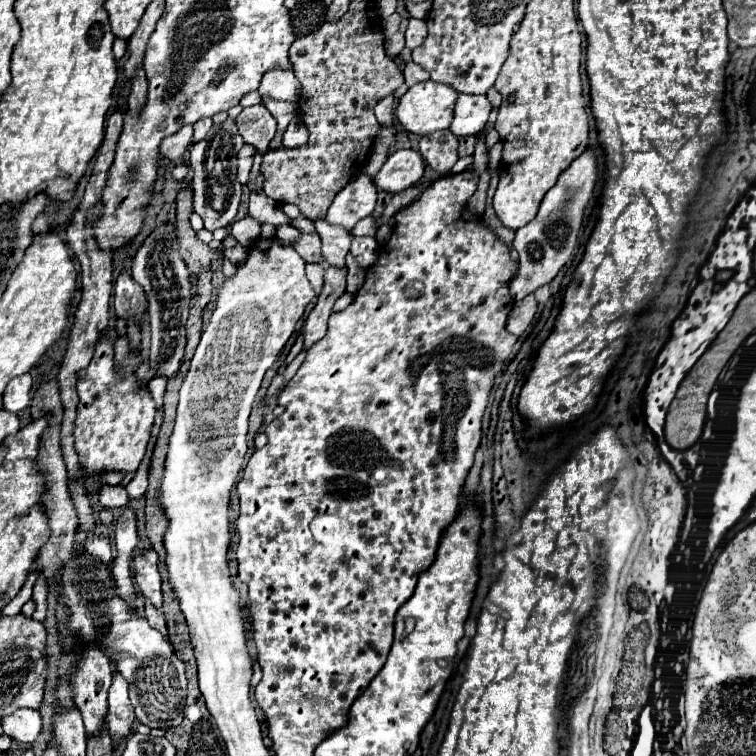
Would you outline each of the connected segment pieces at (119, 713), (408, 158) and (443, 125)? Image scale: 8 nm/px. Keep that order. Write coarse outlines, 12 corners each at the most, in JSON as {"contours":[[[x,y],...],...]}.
{"contours":[[[114,676],[108,692],[108,732],[120,744],[132,730],[128,684]],[[416,150],[388,156],[374,186],[398,194],[424,174]],[[412,86],[396,106],[406,132],[448,130],[458,92]]]}

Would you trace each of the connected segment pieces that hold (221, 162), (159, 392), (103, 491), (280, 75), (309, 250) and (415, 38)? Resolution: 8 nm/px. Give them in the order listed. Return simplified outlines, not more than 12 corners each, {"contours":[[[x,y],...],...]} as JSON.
{"contours":[[[236,122],[212,124],[192,146],[194,212],[230,226],[242,186]],[[157,376],[148,382],[157,411],[163,404],[167,378]],[[122,486],[100,488],[104,508],[124,508],[130,498]],[[268,70],[262,98],[296,102],[300,82],[292,70]],[[302,234],[294,250],[306,262],[322,262],[320,236]],[[410,18],[406,48],[418,48],[428,30],[426,20]]]}

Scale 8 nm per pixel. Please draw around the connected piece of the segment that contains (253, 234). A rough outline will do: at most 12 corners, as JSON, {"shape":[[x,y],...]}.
{"shape":[[250,216],[236,220],[230,232],[250,248],[260,238],[260,224]]}

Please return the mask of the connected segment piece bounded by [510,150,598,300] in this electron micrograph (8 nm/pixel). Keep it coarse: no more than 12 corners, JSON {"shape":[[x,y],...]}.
{"shape":[[592,150],[566,168],[512,242],[522,300],[574,252],[598,180]]}

